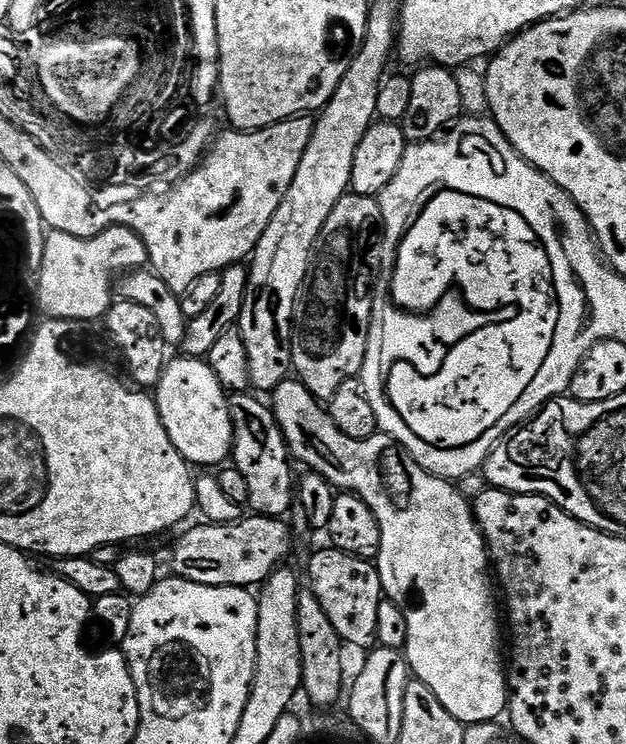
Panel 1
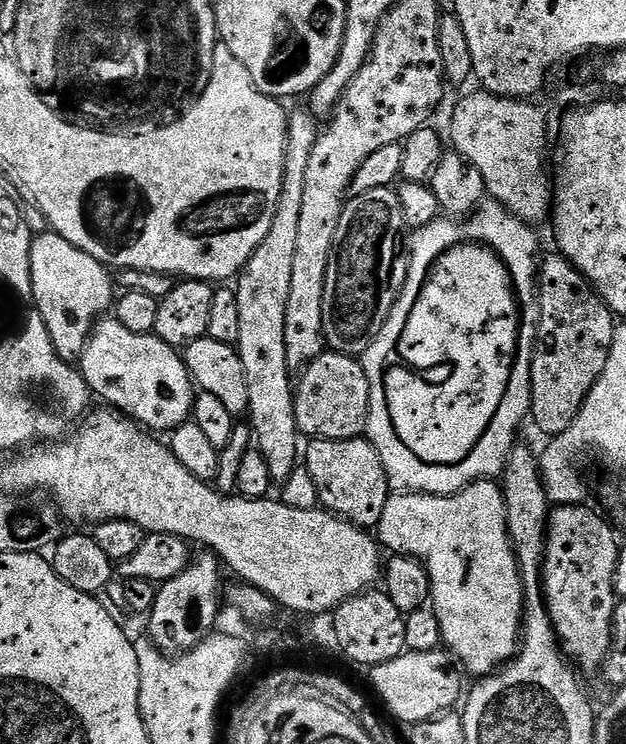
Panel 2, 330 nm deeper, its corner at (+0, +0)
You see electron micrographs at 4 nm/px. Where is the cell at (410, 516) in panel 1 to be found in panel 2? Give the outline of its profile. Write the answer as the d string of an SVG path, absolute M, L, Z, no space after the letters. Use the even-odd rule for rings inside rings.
M485 478L467 484L460 492L449 496L431 496L425 492L402 492L389 495L386 510L382 510L378 540L389 553L398 556L413 556L423 564L426 574L430 578L430 607L438 618L438 626L442 626L442 644L458 661L459 667L472 678L483 678L504 667L519 651L522 639L524 615L524 584L521 582L520 568L517 565L516 552L512 548L512 541L508 536L508 523L506 522L506 506L504 505L504 489L495 479Z

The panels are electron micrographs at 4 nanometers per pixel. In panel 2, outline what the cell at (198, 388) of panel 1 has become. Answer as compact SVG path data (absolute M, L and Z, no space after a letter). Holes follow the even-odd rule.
M115 318L101 319L92 329L92 335L88 337L88 345L80 354L78 371L88 384L93 397L101 396L108 403L105 405L111 406L117 413L134 418L137 424L153 433L168 434L179 424L189 423L192 407L198 395L192 383L192 375L184 365L183 355L166 342L159 340L155 334L133 334Z

